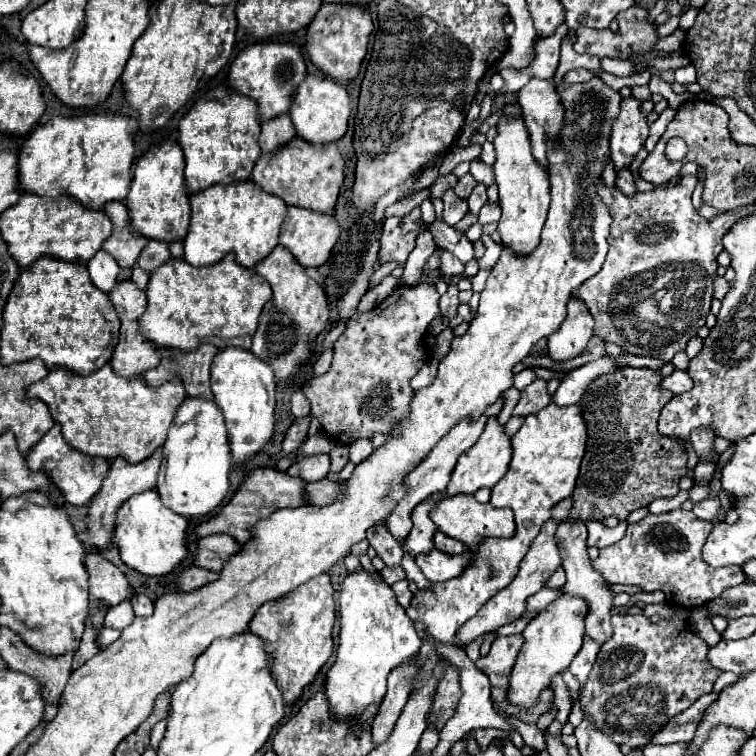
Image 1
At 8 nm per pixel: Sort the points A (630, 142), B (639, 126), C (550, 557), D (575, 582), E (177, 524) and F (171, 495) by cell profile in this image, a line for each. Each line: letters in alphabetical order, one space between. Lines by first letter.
A B
C
D
E
F

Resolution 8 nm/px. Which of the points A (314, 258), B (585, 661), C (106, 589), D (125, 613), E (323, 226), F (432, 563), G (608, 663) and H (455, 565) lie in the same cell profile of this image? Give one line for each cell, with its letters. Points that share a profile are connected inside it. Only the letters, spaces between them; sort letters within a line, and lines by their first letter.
A E
B
C
D
F H
G

